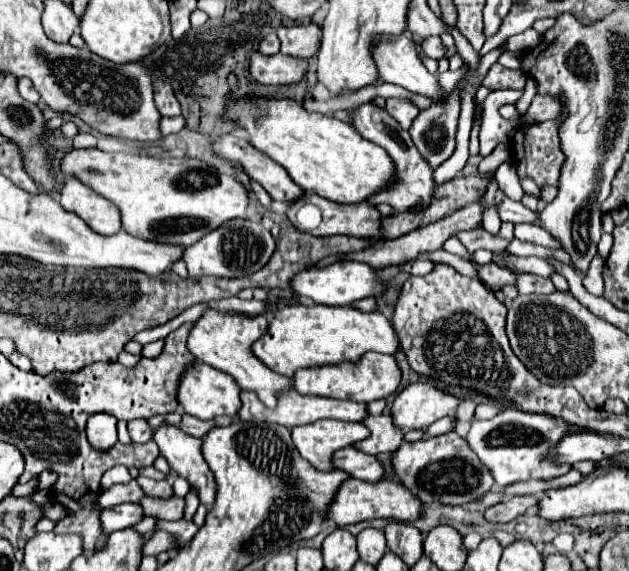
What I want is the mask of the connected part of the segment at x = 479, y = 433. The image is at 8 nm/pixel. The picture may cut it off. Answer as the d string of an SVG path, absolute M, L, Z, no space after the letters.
M512 408L501 411L489 421L473 421L471 431L467 433L467 441L471 449L483 459L487 469L493 473L493 479L497 485L507 487L517 481L529 481L529 479L553 479L559 475L565 475L571 465L569 463L553 463L549 461L549 451L571 433L579 433L583 427L575 427L561 417L542 413L530 413L521 409Z

